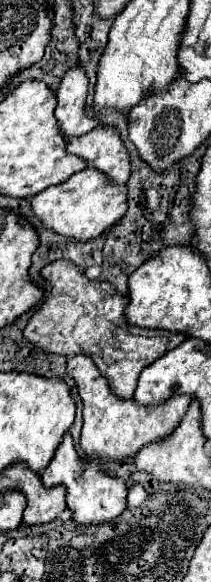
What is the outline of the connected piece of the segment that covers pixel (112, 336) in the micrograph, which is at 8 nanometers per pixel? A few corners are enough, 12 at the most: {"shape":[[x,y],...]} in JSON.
{"shape":[[70,260],[24,336],[92,356],[120,398],[186,334],[128,324],[128,300]]}

